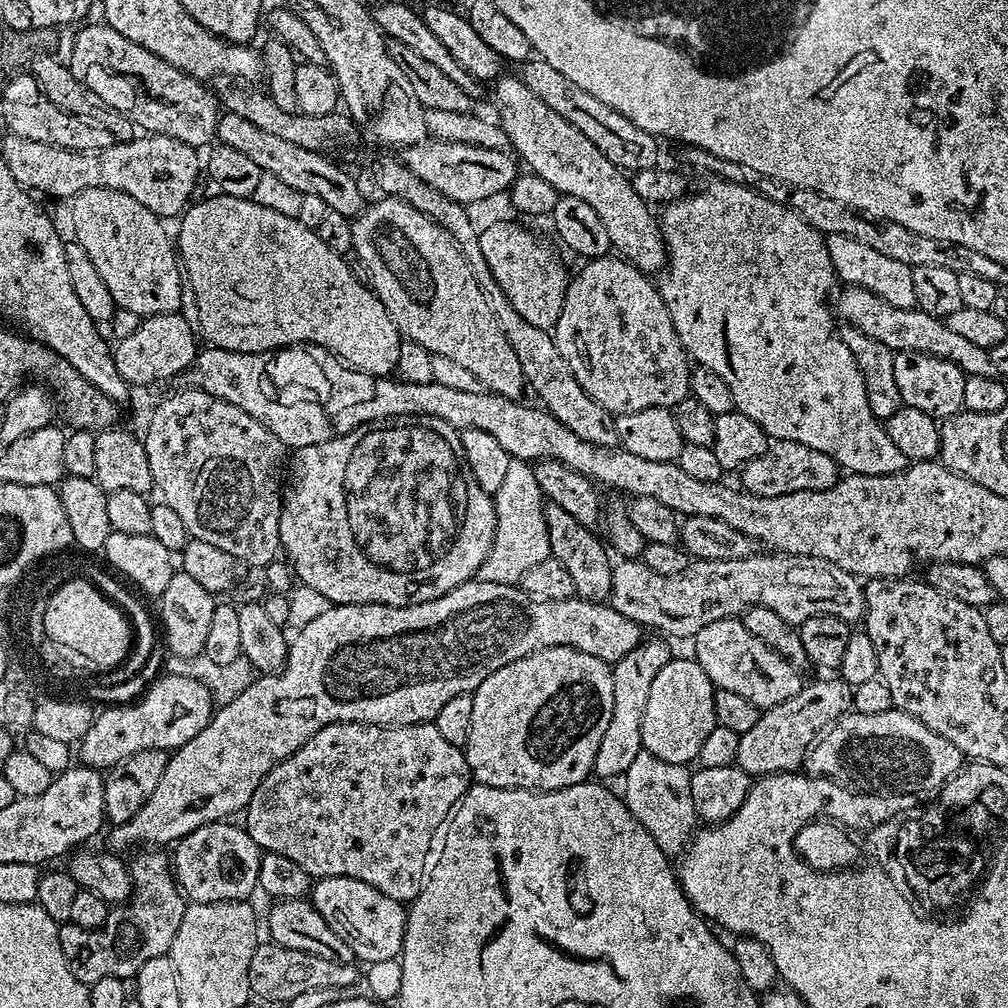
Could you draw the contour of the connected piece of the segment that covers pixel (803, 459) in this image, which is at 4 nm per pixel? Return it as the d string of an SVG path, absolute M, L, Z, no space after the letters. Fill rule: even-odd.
M777 440L769 443L766 454L758 454L758 458L744 465L739 476L744 491L755 496L777 496L791 492L826 490L841 479L842 469L834 458L830 458L830 454L822 454L822 450L810 450L810 446L802 446L802 442Z

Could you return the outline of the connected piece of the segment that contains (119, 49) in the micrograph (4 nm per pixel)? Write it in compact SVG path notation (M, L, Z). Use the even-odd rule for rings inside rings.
M87 24L77 34L72 53L66 56L68 69L78 82L94 90L94 94L98 94L108 108L126 114L126 118L130 118L137 129L145 133L169 136L197 150L216 140L222 105L217 93L213 89L211 92L205 81L195 80L190 74L170 66L170 62L138 46L138 42L122 38L122 34L109 24Z

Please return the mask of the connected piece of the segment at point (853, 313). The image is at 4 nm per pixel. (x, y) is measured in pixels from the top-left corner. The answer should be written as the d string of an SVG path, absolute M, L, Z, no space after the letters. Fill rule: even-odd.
M848 286L843 290L845 292L840 297L838 297L839 295L835 297L836 304L834 300L834 308L839 319L845 325L862 330L870 338L882 342L887 348L892 349L893 353L921 352L930 354L934 358L949 360L954 362L954 366L961 368L965 376L995 377L997 375L991 351L977 346L975 342L969 342L965 336L950 330L947 319L931 316L917 307L890 306L890 302L882 302L882 298L878 298L878 294L865 288Z

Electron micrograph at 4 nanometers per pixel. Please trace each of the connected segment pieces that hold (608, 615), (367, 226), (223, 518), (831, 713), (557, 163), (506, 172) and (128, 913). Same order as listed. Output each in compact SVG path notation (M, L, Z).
M473 578L466 581L465 584L459 584L454 590L442 594L442 598L434 598L430 602L418 602L410 606L386 606L385 604L333 604L325 607L325 612L320 612L296 637L291 637L288 645L288 661L284 667L275 674L260 674L253 679L251 684L242 690L229 704L221 704L212 713L212 721L205 728L198 730L190 742L186 742L182 747L175 749L169 755L168 765L162 774L162 779L158 781L158 786L154 786L154 794L146 798L142 810L130 818L130 822L122 822L111 829L112 833L108 836L107 847L113 853L123 853L123 848L135 849L137 846L172 846L177 840L198 830L198 826L212 824L215 820L227 821L235 814L243 813L248 807L250 798L254 790L262 782L262 778L278 762L282 762L290 754L294 754L306 741L318 730L322 730L331 724L427 724L435 721L438 710L450 702L450 698L458 698L458 694L471 694L475 692L476 687L494 670L506 666L510 662L518 662L518 658L526 658L532 652L537 652L543 648L553 648L554 646L566 646L567 648L577 648L580 652L594 654L594 658L603 660L605 664L611 666L616 664L634 646L638 646L642 639L641 625L635 624L626 614L618 614L611 603L593 602L591 600L582 600L573 598L563 600L562 602L542 602L530 598L515 584L499 584L498 582L486 582L479 578Z
M384 196L380 201L371 204L353 219L353 253L370 272L366 276L367 283L371 285L382 306L386 306L401 335L434 356L448 358L472 374L487 391L511 400L520 400L523 392L526 392L526 381L522 366L519 365L518 354L507 341L506 334L502 333L501 323L485 298L473 268L466 262L451 234L405 200Z
M188 386L185 389L185 392L176 392L173 396L166 397L153 410L152 417L148 420L148 433L143 433L142 436L146 458L150 458L150 474L152 475L155 491L157 493L160 491L164 495L161 496L163 503L168 504L170 510L175 510L178 513L178 518L182 518L182 522L186 522L186 530L191 539L211 542L213 546L218 546L218 550L226 550L226 554L234 554L234 558L238 558L241 564L249 569L267 569L268 565L277 559L278 553L281 551L280 510L282 507L282 484L280 488L280 475L283 472L285 475L286 472L285 446L278 438L274 438L274 434L270 434L270 430L266 430L266 426L262 426L262 422L250 418L250 414L246 414L246 410L238 410L238 406L230 406L230 402L222 402L222 398L214 398L200 388Z
M839 678L805 683L793 698L765 709L753 729L741 733L737 767L753 778L797 771L817 738L851 709L852 686Z
M501 75L495 81L496 104L500 107L498 123L508 135L515 155L528 163L560 196L573 195L591 207L606 226L611 247L639 272L659 273L667 265L668 249L664 246L664 229L653 209L638 194L634 194L629 173L614 166L582 130L570 126L562 114L554 114L542 98L530 94L519 75Z
M435 138L422 144L403 149L402 159L422 182L430 182L434 190L442 190L446 198L465 206L473 206L479 200L488 200L499 192L507 193L518 175L518 160L505 149L484 149L482 146L466 145L460 141L444 141Z
M140 850L136 854L128 864L132 876L131 897L123 906L109 911L101 928L83 928L71 922L60 924L62 954L66 954L74 978L83 984L90 986L98 982L98 978L127 981L135 977L142 962L171 953L174 934L178 934L178 926L182 926L185 897L172 874L172 861L167 851Z

